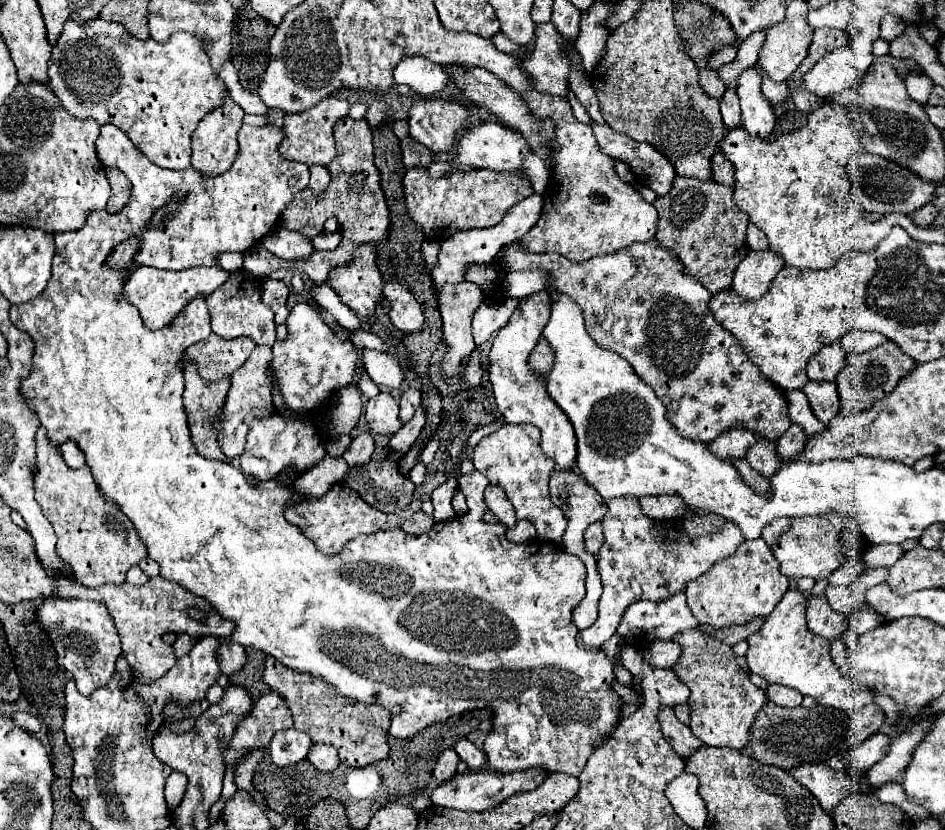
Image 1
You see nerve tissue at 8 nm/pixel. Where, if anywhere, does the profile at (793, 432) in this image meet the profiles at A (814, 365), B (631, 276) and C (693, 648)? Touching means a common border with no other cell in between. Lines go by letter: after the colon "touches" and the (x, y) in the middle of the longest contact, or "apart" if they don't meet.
A: apart
B: touches (783, 432)
C: apart

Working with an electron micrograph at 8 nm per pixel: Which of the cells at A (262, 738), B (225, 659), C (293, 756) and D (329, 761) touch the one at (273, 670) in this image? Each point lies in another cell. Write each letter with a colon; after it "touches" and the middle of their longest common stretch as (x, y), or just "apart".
A: touches (287, 704)
B: apart
C: touches (303, 732)
D: touches (332, 746)

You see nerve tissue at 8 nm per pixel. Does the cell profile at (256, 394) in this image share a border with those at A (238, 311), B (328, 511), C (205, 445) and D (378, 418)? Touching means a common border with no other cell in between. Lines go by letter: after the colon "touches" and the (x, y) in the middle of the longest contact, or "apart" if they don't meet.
A: touches (263, 345)
B: apart
C: touches (218, 422)
D: apart

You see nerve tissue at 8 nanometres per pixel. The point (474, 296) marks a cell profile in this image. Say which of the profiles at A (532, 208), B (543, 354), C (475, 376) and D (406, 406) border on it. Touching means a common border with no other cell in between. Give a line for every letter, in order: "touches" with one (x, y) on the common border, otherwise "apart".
A: touches (450, 284)
B: apart
C: touches (465, 360)
D: apart

